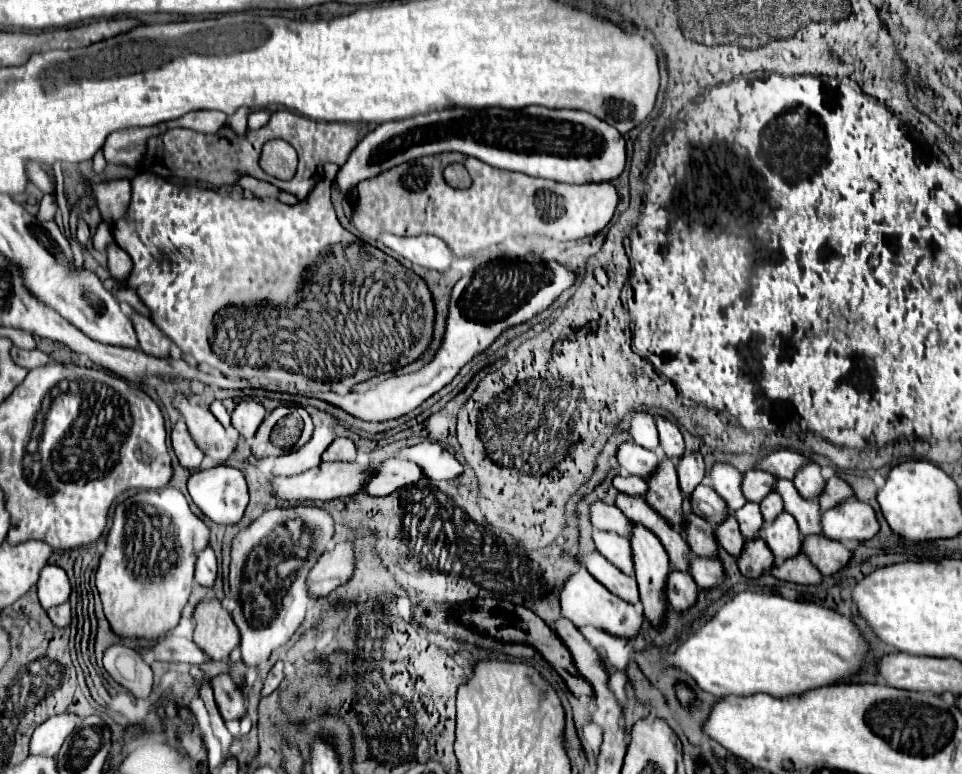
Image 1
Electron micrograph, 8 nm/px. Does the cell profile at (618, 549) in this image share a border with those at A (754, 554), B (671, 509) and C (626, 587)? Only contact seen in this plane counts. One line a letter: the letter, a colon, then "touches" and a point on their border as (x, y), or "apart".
A: apart
B: apart
C: touches (614, 565)

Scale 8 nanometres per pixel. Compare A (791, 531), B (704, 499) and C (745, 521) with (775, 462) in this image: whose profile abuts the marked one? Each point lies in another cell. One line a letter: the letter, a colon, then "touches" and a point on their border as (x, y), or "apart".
A: apart
B: apart
C: apart

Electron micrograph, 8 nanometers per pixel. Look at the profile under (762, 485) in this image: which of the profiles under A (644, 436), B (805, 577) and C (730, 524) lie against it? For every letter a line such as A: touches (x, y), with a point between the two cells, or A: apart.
A: apart
B: apart
C: apart

